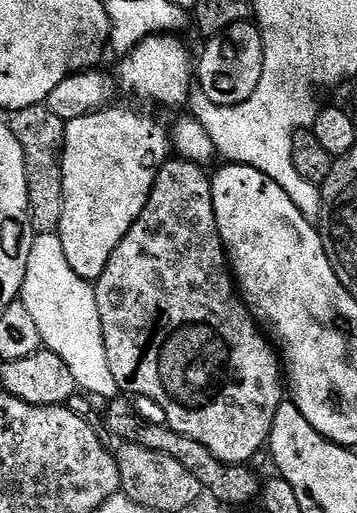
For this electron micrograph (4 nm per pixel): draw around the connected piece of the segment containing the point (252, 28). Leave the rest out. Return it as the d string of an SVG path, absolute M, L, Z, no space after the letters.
M241 21L205 42L206 50L196 61L196 85L214 107L229 107L247 101L260 87L264 71L264 43L257 24Z

